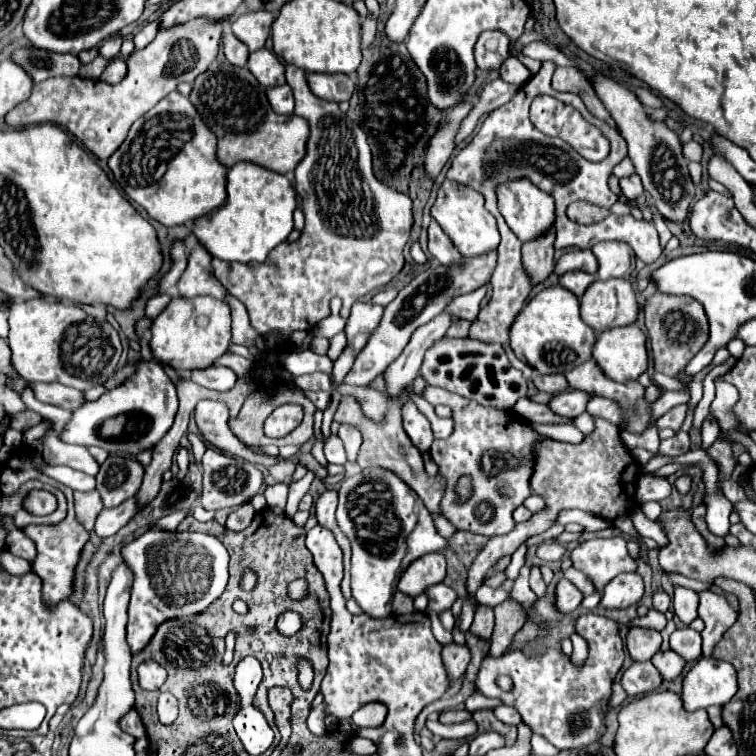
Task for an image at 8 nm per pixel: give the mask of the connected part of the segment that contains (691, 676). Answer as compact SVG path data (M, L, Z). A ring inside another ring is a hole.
M701 657L683 679L683 707L687 711L725 705L737 693L735 669L727 661Z

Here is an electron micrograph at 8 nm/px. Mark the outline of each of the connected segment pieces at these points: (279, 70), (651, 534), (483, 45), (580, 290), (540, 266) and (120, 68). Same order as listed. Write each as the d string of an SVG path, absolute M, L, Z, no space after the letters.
M267 49L251 53L247 67L263 87L277 87L285 83L285 65Z
M639 505L633 510L631 519L636 531L643 537L653 539L660 547L668 544L668 539L658 523L649 520Z
M485 31L475 45L479 69L499 69L509 57L509 37L503 31Z
M567 271L559 277L559 285L563 285L565 289L569 289L575 297L581 297L585 293L585 289L593 283L593 275L583 273L583 271Z
M551 225L551 233L547 233L547 237L539 237L539 241L523 243L523 265L525 271L531 275L533 285L547 279L547 275L553 271L555 265L553 241L555 241L555 225Z
M115 59L113 63L107 65L107 69L101 73L101 79L107 83L119 83L127 73L127 65L123 59Z

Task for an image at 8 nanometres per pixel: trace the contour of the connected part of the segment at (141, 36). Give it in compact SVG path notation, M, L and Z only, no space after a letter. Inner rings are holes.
M157 17L155 21L151 21L151 23L147 23L145 27L141 27L141 31L133 37L133 41L135 41L135 51L137 51L137 49L143 49L143 45L147 45L147 43L159 33L159 29L161 29L161 17Z

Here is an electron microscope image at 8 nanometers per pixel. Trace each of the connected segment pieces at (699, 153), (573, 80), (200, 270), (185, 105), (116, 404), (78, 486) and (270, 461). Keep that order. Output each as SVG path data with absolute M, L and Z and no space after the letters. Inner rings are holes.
M691 141L691 143L685 143L685 145L683 145L683 153L685 153L687 159L701 161L701 157L703 157L703 147L701 147L697 141Z
M557 67L555 73L553 73L553 81L551 81L551 87L555 91L571 91L571 93L577 93L585 107L601 121L605 121L607 125L613 125L613 129L617 129L615 125L615 119L611 117L611 113L607 113L605 105L599 103L599 97L591 85L591 81L575 67Z
M197 243L193 247L187 269L185 269L183 277L179 279L177 291L179 291L179 295L183 295L183 299L209 295L209 297L215 297L215 299L227 303L229 293L215 279L215 275L211 271L211 255L207 253L207 249L203 245Z
M173 91L163 101L159 101L151 111L147 111L141 119L133 123L123 145L109 157L109 169L113 171L113 177L121 185L121 189L135 203L145 207L153 219L157 219L165 227L183 225L183 223L195 221L201 215L211 213L213 209L221 207L227 199L227 193L225 193L227 167L223 167L217 161L215 143L217 143L215 135L201 121L191 101L183 97L179 91Z
M141 359L135 367L135 373L121 387L115 387L115 389L107 391L105 395L101 395L97 401L89 401L81 409L77 409L73 413L71 421L67 423L67 427L63 429L61 439L65 443L73 443L73 445L85 445L85 447L97 445L97 447L107 449L111 455L135 457L141 449L153 447L167 433L167 429L173 425L175 413L177 413L177 393L175 393L175 385L167 377L163 365L157 361ZM117 415L129 417L129 421L123 429L123 437L119 437L119 439L101 437L99 429L101 429L103 421L117 417Z
M47 465L43 469L43 473L53 477L53 479L57 479L59 483L75 489L75 491L93 491L95 489L95 477L79 473L79 471L71 469L71 467L63 467L63 465L51 467L51 465Z
M199 401L199 405L195 407L195 421L199 427L199 433L203 437L205 443L215 445L217 449L225 451L231 457L237 459L245 459L249 463L255 465L263 465L263 467L271 467L279 463L279 457L273 455L261 455L251 451L245 443L241 443L231 429L227 427L227 407L219 401Z

